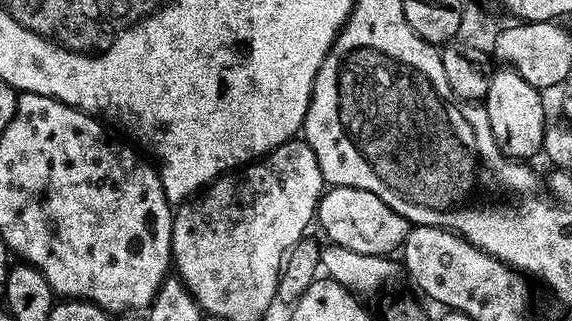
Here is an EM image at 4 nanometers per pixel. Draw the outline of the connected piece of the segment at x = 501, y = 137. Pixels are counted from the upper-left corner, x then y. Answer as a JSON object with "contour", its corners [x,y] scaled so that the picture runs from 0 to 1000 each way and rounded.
{"contour":[[[879,206],[860,234],[851,283],[848,333],[851,333],[850,396],[862,405],[862,430],[869,455],[897,498],[927,502],[927,486],[942,486],[949,455],[949,424],[960,389],[956,349],[949,340],[944,277],[925,268],[911,231],[904,231],[890,206]]]}

